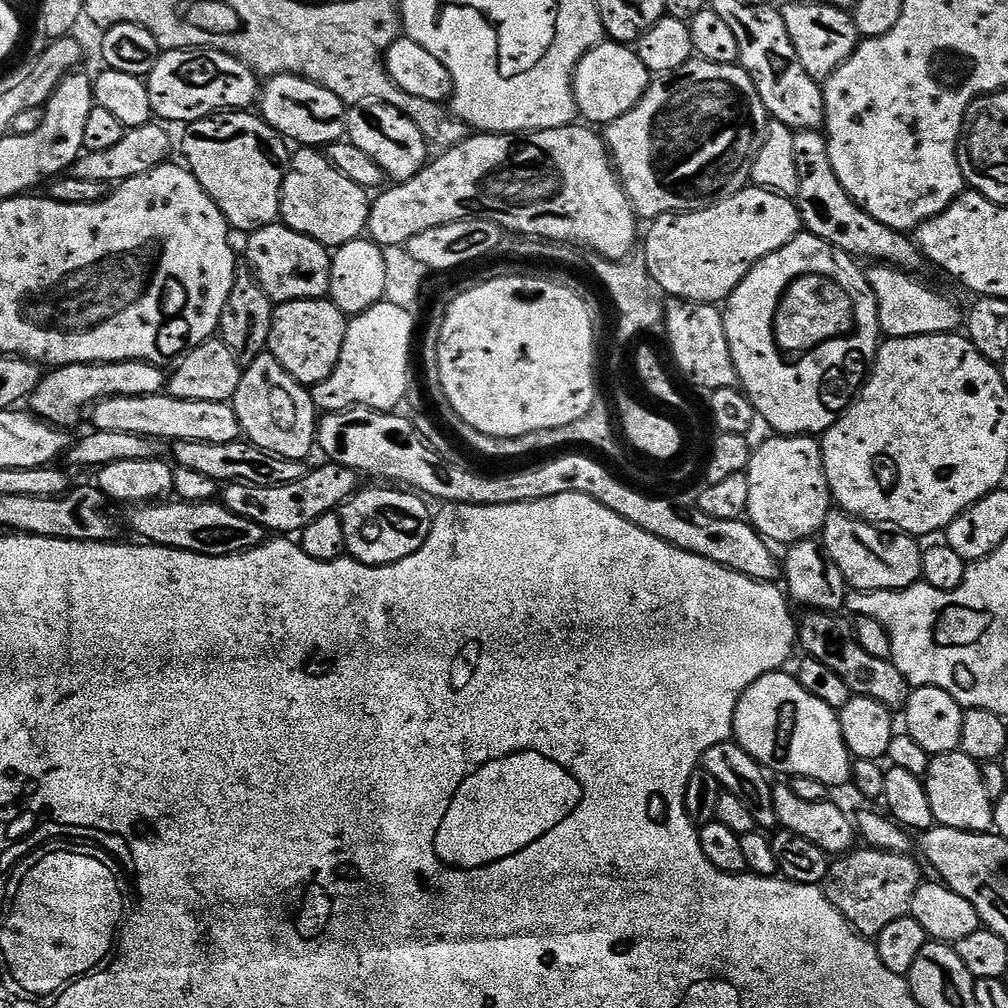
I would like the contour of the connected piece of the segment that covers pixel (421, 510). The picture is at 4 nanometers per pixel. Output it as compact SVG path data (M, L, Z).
M396 486L376 487L380 488L365 487L357 491L338 513L345 534L347 555L359 564L381 568L402 558L410 558L410 554L420 549L432 532L434 512L428 509L429 501L415 491L401 490Z

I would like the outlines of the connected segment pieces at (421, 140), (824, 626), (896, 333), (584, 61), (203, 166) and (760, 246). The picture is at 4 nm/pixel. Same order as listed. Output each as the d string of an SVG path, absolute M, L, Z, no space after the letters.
M369 102L349 107L347 139L358 146L358 150L370 154L370 158L382 166L385 177L392 182L414 178L430 160L430 145L422 130L418 130L406 114L394 110L394 106L389 104Z
M811 610L804 616L798 622L798 644L807 655L825 663L834 674L841 675L853 695L874 698L893 710L903 709L908 702L911 684L891 661L876 659L862 650L856 641L855 629L849 621L847 623L841 615L835 613Z
M876 262L867 269L866 275L878 306L880 330L885 337L897 340L911 336L939 336L955 333L959 324L961 327L962 308L960 312L959 306L950 297L915 280L911 271Z
M601 42L597 48L591 48L584 55L576 68L576 75L572 78L577 113L581 117L585 116L583 119L592 126L613 124L618 118L622 118L622 114L638 106L649 83L650 73L642 62L639 51L633 50L627 44Z
M225 110L204 120L195 120L187 125L184 132L184 156L189 172L198 178L198 182L210 194L210 198L222 210L233 229L243 234L251 234L257 228L277 223L280 216L280 194L284 190L286 161L289 159L289 145L285 137L274 131L259 115L248 110Z
M755 186L746 187L738 194L697 212L662 214L647 227L648 237L642 240L642 263L648 270L651 283L655 287L657 284L662 291L669 292L669 297L677 300L715 305L727 301L758 261L774 254L774 250L782 250L782 246L786 246L802 231L800 211L796 209L795 199Z

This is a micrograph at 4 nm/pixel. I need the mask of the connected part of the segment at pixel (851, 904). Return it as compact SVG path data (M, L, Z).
M867 846L853 850L828 865L828 873L823 882L824 893L828 901L850 922L861 936L875 938L898 918L909 915L914 902L914 894L920 889L922 877L920 868L903 852L880 852Z

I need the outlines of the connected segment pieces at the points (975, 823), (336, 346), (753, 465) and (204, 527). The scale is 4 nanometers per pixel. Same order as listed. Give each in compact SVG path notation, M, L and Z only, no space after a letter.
M959 750L932 757L927 776L923 777L924 789L930 798L930 810L934 810L936 824L963 832L993 831L996 810L990 794L986 794L986 782L981 765Z
M331 299L295 300L272 309L267 351L298 383L311 386L322 383L338 366L342 342L346 338L349 317Z
M779 434L769 435L769 440L764 440L759 445L758 443L753 447L752 457L748 463L748 481L750 482L750 502L748 503L748 511L746 513L747 519L750 521L753 528L764 537L765 540L771 542L773 545L791 546L797 544L799 540L811 540L823 529L828 513L833 511L834 501L832 498L832 491L828 489L826 482L826 470L822 466L822 450L820 449L820 440L810 436L782 436Z
M176 498L171 502L141 504L129 512L132 513L128 516L128 524L141 536L137 536L141 541L203 556L237 556L239 552L254 550L266 539L266 530L258 526L258 522L234 514L220 502L191 504Z

